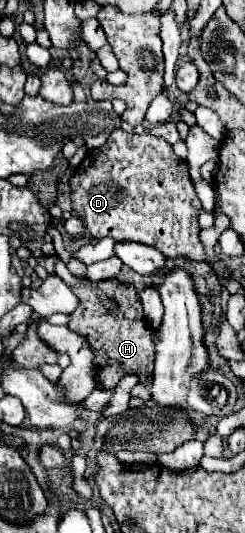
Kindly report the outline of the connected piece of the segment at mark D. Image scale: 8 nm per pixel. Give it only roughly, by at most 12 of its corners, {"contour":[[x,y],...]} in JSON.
{"contour":[[114,130],[70,180],[82,236],[204,260],[164,138]]}

